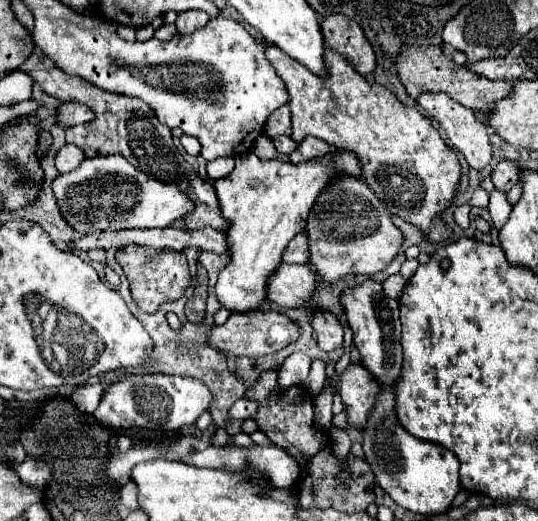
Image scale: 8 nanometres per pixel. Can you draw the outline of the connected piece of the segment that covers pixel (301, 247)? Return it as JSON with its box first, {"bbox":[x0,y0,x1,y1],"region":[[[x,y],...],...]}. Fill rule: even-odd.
{"bbox":[283,232,311,264],"region":[[[301,232],[289,242],[289,246],[283,254],[283,262],[287,262],[287,264],[307,264],[309,258],[311,258],[311,254],[309,254],[309,236],[305,232]]]}

